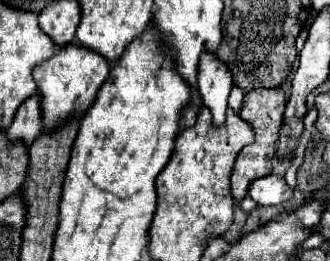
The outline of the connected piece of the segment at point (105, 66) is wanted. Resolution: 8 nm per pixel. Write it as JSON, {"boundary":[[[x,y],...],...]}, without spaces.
{"boundary":[[[67,43],[51,59],[39,63],[33,69],[33,79],[41,93],[45,129],[47,125],[55,125],[55,121],[63,121],[63,117],[75,109],[85,111],[93,103],[103,81],[107,79],[109,69],[111,67],[105,57],[101,57],[99,53],[91,53],[91,49],[83,49],[83,45],[75,43]]]}

